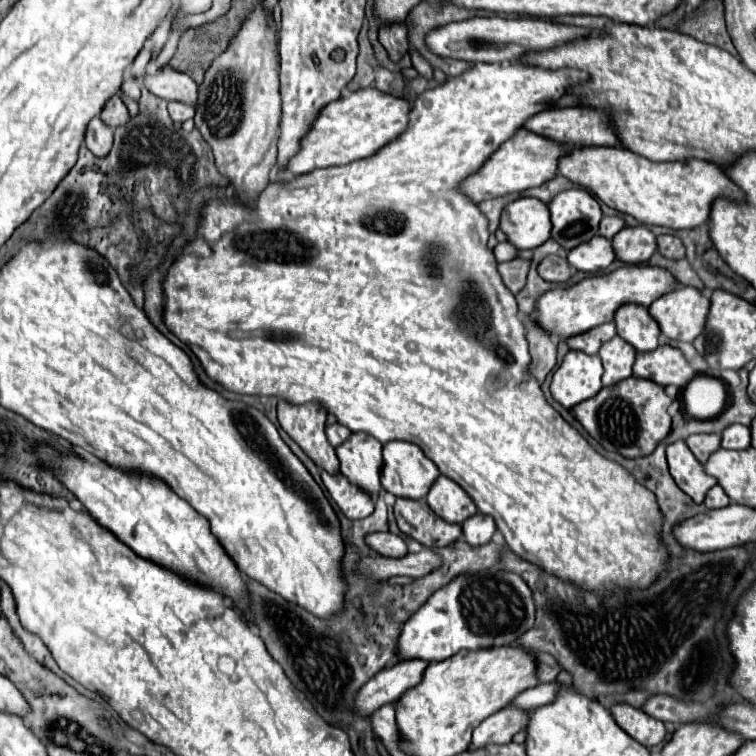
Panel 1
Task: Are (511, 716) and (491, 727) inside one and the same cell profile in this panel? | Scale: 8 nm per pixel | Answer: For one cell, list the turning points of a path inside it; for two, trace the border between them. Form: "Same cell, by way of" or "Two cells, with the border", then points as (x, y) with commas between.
Same cell, by way of (502, 717), (494, 728)

